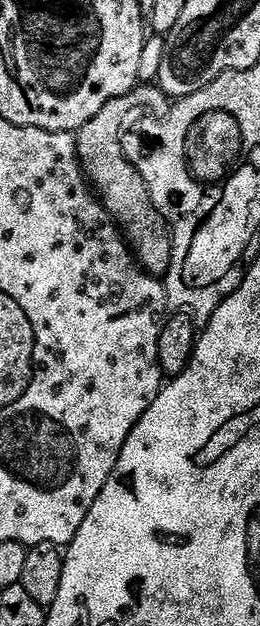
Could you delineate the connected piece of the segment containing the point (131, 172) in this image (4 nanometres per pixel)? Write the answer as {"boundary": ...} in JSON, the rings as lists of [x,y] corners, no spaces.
{"boundary":[[[137,86],[127,96],[105,102],[100,112],[93,114],[93,118],[89,118],[89,122],[85,122],[85,126],[81,126],[75,136],[79,164],[83,167],[88,185],[125,237],[139,267],[148,276],[156,278],[163,278],[171,265],[171,234],[157,206],[153,206],[147,184],[135,165],[128,162],[121,137],[124,135],[123,123],[130,118],[131,111],[138,104],[160,99],[160,96],[158,87]]]}

